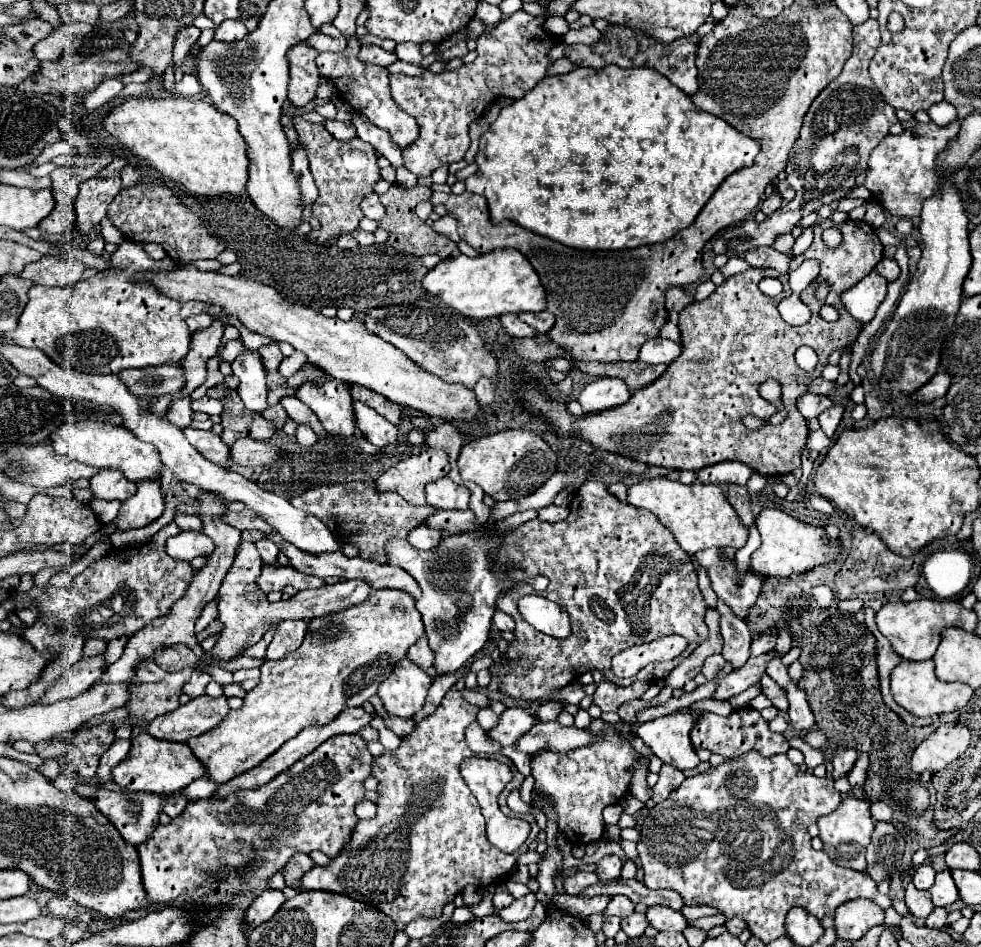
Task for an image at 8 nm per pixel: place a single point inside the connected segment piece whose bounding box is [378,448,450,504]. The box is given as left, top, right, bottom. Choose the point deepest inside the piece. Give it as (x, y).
(408, 478)

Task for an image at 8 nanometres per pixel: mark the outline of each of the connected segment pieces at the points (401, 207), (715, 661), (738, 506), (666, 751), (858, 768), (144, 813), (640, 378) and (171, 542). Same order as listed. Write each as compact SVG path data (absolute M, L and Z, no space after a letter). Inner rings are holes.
M394 184L386 194L380 196L380 202L384 204L386 208L386 218L380 220L380 228L386 228L390 230L390 246L402 250L402 252L412 252L412 254L418 254L418 256L426 256L426 254L440 254L442 260L454 260L456 256L460 256L460 250L456 246L456 242L436 234L424 220L420 220L414 212L414 206L420 202L420 200L428 200L432 196L432 190L426 188L426 186L416 186L412 190L400 186L400 184Z
M714 654L714 656L706 658L704 668L702 668L702 674L706 676L706 680L708 680L708 682L712 682L724 666L726 666L726 660L722 658L722 654Z
M730 484L726 496L728 496L728 502L734 506L734 510L738 512L740 520L746 522L746 516L750 516L750 524L752 524L752 522L754 522L754 514L752 514L752 510L750 510L750 496L748 496L746 486Z
M678 710L674 714L638 726L636 734L662 762L672 764L678 770L688 770L700 764L696 750L690 746L692 726L692 714L688 710Z
M860 752L858 754L858 760L854 762L852 770L846 776L852 788L862 788L862 784L866 780L866 770L868 770L868 754L866 752Z
M98 788L92 796L96 808L116 826L120 836L138 846L150 838L158 826L162 800L156 794L120 794L108 788Z
M574 362L574 366L590 376L596 378L620 378L626 382L626 386L630 388L630 392L636 392L648 384L652 384L654 380L658 380L662 376L662 372L668 368L666 364L646 364L646 362L610 362L610 364L602 364L602 362Z
M180 532L174 538L168 538L166 552L176 560L192 560L196 556L210 556L214 552L214 542L204 532Z

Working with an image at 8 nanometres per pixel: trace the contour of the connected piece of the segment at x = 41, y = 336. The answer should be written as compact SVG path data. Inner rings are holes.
M128 240L120 244L112 258L122 266L122 272L114 274L114 278L98 278L96 274L66 288L32 286L28 290L30 300L20 316L18 328L4 336L12 338L12 342L18 346L40 348L56 364L72 370L82 370L86 374L118 374L118 370L126 368L146 368L180 362L188 354L190 346L190 330L186 318L204 312L208 306L202 306L202 302L174 302L172 298L162 298L162 294L158 294L154 286L142 286L134 282L134 278L130 278L134 270L166 270L166 266L178 266L176 262L172 262L172 258L166 256L164 260L156 262L144 252L142 244L134 244Z

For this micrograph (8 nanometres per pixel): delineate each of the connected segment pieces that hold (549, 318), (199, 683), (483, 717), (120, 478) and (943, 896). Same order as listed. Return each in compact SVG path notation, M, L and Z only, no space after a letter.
M548 310L538 312L538 314L520 314L520 320L530 324L532 328L536 328L540 334L546 334L554 326L554 322L556 322L554 314L550 314Z
M194 672L194 678L190 678L190 682L186 684L186 694L188 696L202 696L204 694L204 688L206 688L206 684L212 680L212 676L210 674L204 674L204 672Z
M482 708L482 710L480 710L480 714L478 714L478 724L480 724L486 732L490 732L490 730L498 724L498 714L494 714L492 710Z
M102 468L92 480L90 480L90 488L94 492L96 498L102 500L128 500L136 490L138 484L128 480L120 470L114 468Z
M950 870L936 874L936 882L930 888L930 894L932 894L934 906L950 906L952 902L958 900L958 890L956 890L956 884L952 880Z

